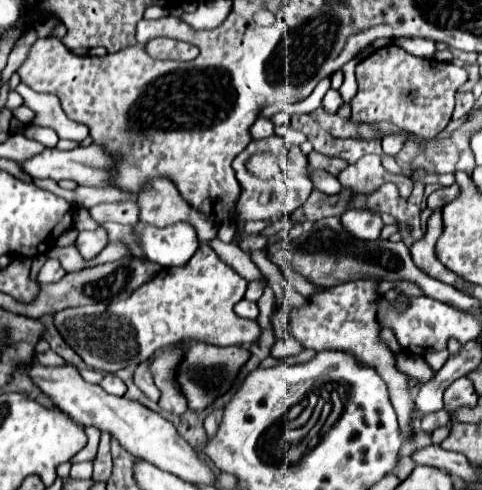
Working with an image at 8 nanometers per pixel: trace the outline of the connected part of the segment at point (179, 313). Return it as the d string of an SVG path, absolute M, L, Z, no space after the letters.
M202 243L186 267L162 269L154 279L144 283L124 301L108 303L108 305L96 303L96 305L58 311L54 313L54 325L62 335L62 339L82 357L82 361L88 367L98 369L102 373L116 373L118 369L144 363L158 349L164 349L180 341L202 341L216 347L254 343L260 337L258 323L238 317L232 309L244 297L246 285L248 283L230 265L226 265L206 243Z

